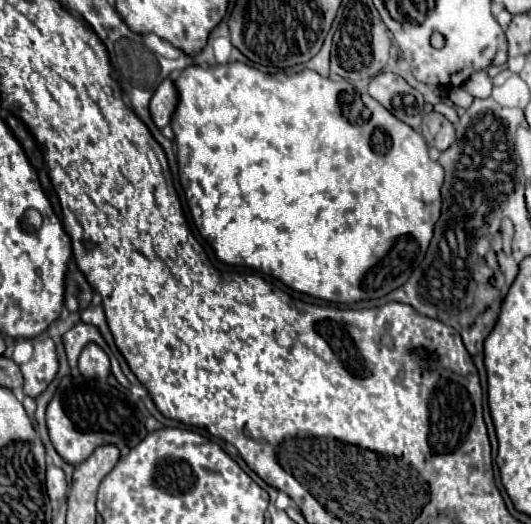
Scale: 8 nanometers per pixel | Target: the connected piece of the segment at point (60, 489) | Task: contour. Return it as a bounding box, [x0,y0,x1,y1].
[46,464,68,500]

